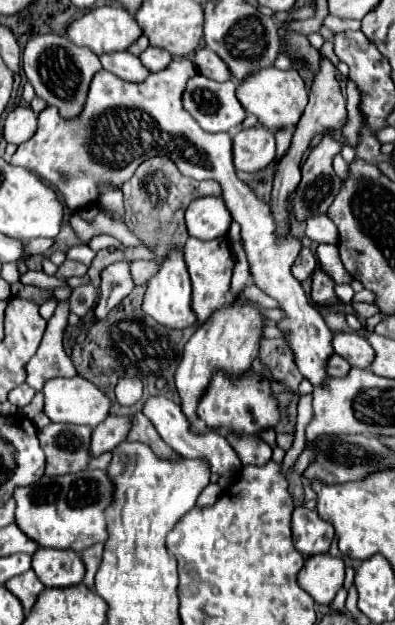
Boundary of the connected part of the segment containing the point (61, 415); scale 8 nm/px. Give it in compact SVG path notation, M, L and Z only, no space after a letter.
M81 376L51 378L43 386L43 394L45 394L45 404L47 404L47 410L43 410L43 412L47 414L47 418L51 422L87 424L87 426L95 428L99 422L103 422L107 418L107 412L109 412L109 398L97 386L93 386L89 380L85 380Z

